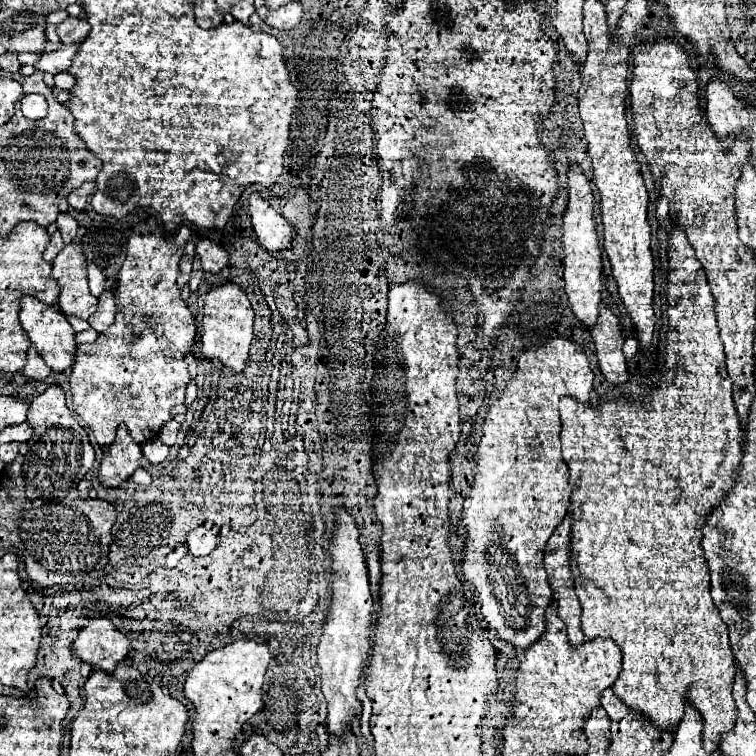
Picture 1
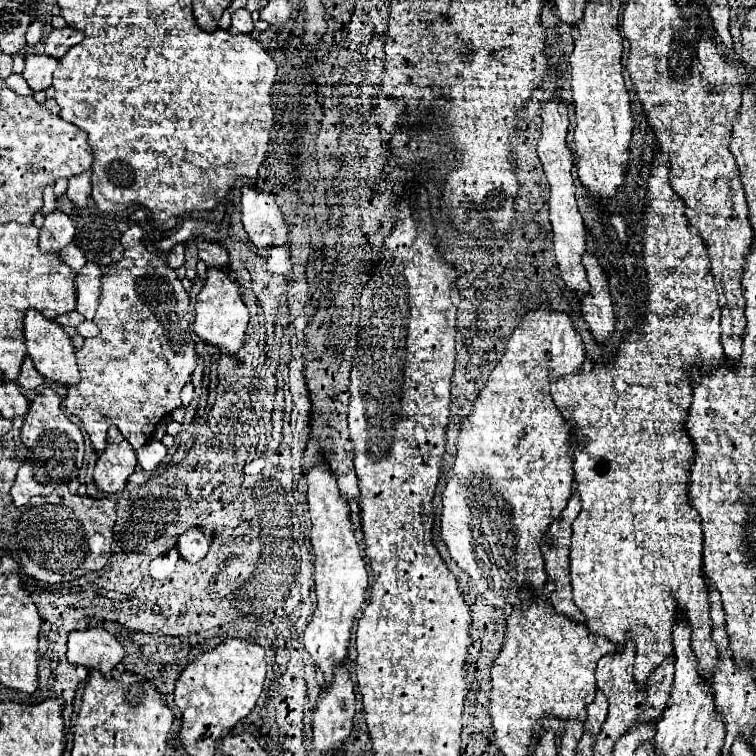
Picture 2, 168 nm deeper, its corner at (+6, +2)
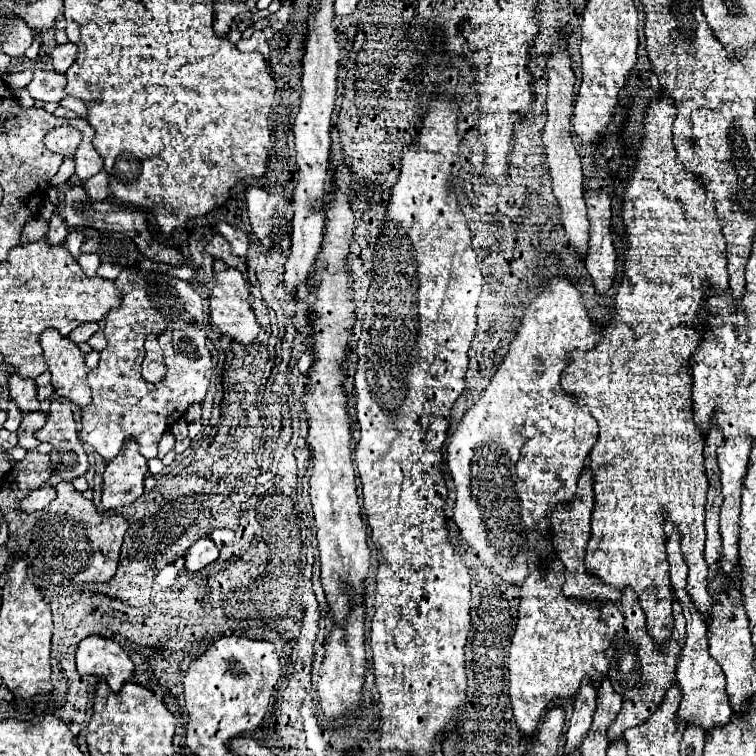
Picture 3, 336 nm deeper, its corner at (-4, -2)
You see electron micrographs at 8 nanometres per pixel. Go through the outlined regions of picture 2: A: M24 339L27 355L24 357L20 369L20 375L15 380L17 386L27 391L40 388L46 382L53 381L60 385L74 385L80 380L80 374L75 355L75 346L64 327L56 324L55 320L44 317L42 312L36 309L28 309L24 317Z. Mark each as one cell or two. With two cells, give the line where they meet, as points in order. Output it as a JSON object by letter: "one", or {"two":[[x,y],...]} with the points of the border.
{"A":{"two":[[27,355],[30,356],[33,367],[46,381]]}}

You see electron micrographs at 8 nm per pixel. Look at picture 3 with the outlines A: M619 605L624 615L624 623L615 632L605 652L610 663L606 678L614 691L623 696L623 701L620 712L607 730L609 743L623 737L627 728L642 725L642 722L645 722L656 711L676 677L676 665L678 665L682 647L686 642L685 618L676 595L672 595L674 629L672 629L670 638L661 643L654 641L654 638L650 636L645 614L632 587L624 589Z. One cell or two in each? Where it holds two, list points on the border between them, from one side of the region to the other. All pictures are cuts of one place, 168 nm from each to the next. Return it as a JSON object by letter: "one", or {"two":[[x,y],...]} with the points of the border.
{"A":"one"}

